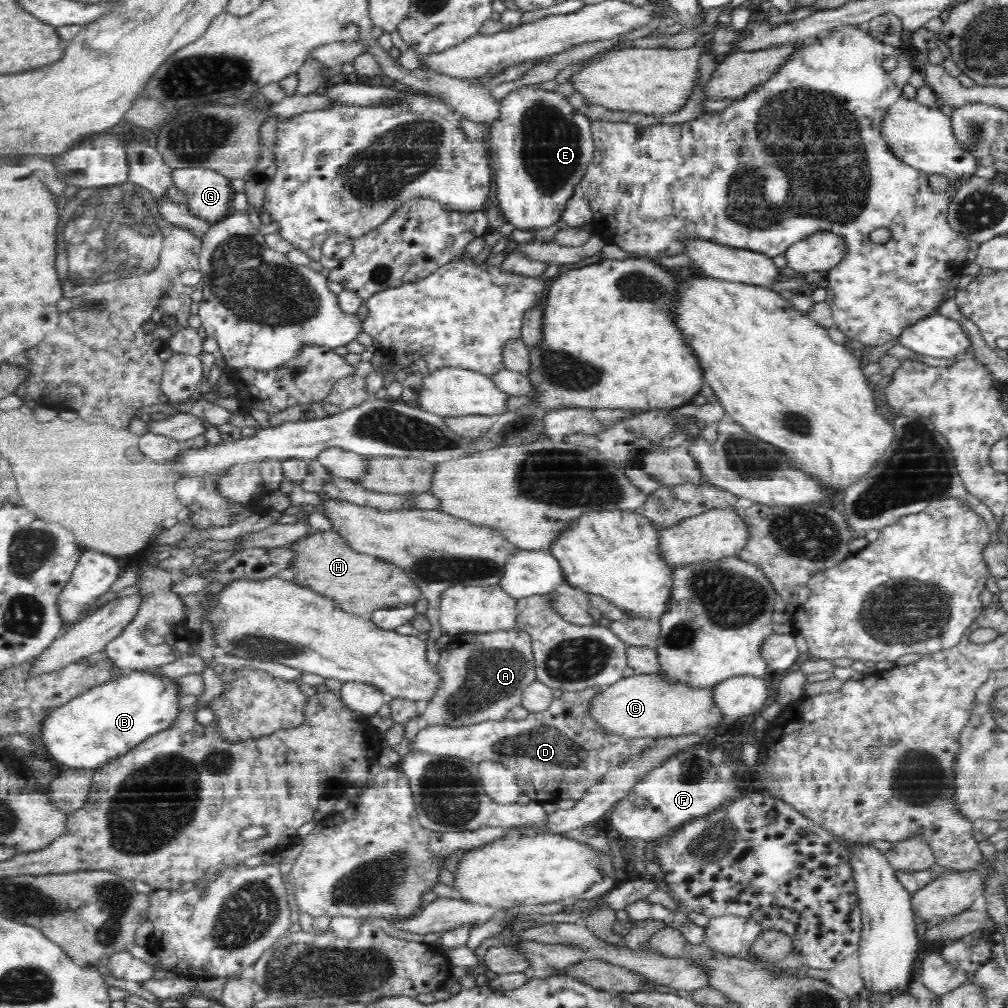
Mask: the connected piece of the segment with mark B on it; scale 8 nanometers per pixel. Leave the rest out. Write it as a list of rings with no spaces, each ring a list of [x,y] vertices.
[[[147,669],[144,671],[130,671],[122,676],[117,676],[114,680],[106,682],[104,685],[92,688],[83,694],[80,694],[76,699],[68,702],[68,705],[62,706],[62,708],[57,709],[54,713],[48,716],[47,720],[44,722],[44,734],[43,741],[44,746],[46,746],[48,752],[58,761],[58,763],[63,764],[65,769],[79,770],[82,768],[97,769],[104,764],[111,762],[116,758],[120,758],[123,754],[126,754],[129,750],[132,750],[136,745],[143,743],[148,737],[158,734],[160,731],[168,730],[176,722],[176,718],[179,717],[180,711],[182,711],[182,696],[180,692],[184,692],[180,680],[177,678],[172,678],[168,674],[160,674],[159,671],[154,669]]]

